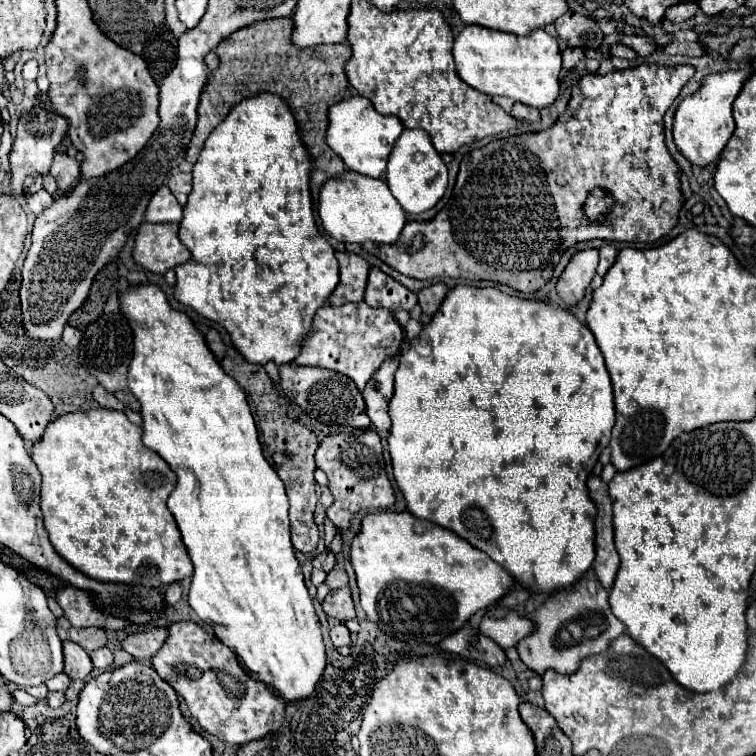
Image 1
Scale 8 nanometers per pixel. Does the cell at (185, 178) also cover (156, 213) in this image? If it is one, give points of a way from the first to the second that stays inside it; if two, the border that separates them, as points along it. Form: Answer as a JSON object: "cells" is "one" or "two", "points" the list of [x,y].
{"cells":"two","points":[[166,183],[174,197],[178,200],[178,203],[183,206]]}

